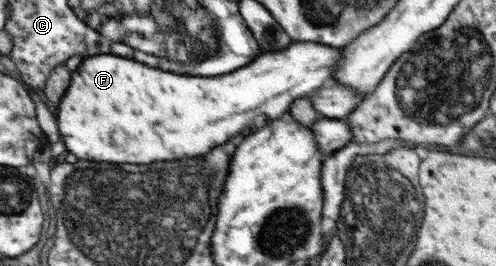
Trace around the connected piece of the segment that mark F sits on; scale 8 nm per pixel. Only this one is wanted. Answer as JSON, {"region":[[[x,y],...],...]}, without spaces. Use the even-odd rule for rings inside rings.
{"region":[[[293,43],[278,52],[260,53],[251,63],[213,77],[173,75],[117,55],[95,55],[83,59],[71,73],[71,83],[56,106],[54,118],[63,145],[77,159],[145,165],[151,161],[197,157],[239,133],[244,134],[258,115],[266,117],[267,122],[281,118],[296,99],[329,84],[342,53],[342,48],[329,45]]]}

